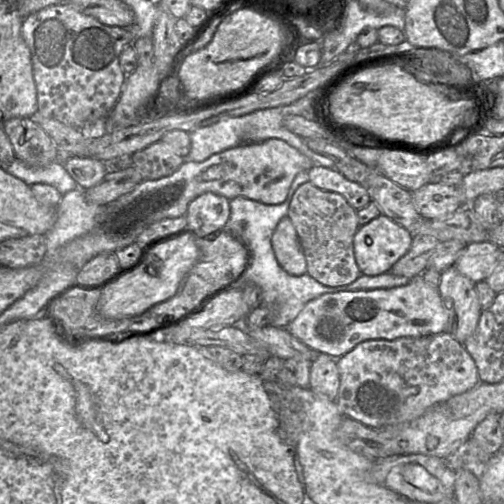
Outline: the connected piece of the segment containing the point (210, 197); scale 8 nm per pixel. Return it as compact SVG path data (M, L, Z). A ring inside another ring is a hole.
M205 192L193 199L187 209L187 228L199 237L211 237L225 229L230 218L230 200Z

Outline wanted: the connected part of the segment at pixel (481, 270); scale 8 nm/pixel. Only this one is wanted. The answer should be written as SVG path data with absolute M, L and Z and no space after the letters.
M490 241L470 243L454 266L476 284L489 276L502 251L503 249Z

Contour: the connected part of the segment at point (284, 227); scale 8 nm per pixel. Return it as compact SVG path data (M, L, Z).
M288 216L278 223L272 235L272 247L280 266L296 276L307 273L307 261L297 234Z

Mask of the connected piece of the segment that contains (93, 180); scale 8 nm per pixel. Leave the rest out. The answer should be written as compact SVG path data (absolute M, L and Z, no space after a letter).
M71 156L64 165L78 187L84 190L98 184L110 170L107 162L95 157Z

